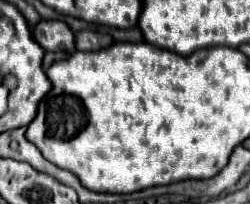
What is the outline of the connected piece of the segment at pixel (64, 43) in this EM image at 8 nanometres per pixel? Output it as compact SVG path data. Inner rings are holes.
M45 20L33 28L33 38L45 50L75 52L75 36L69 26L61 20Z

